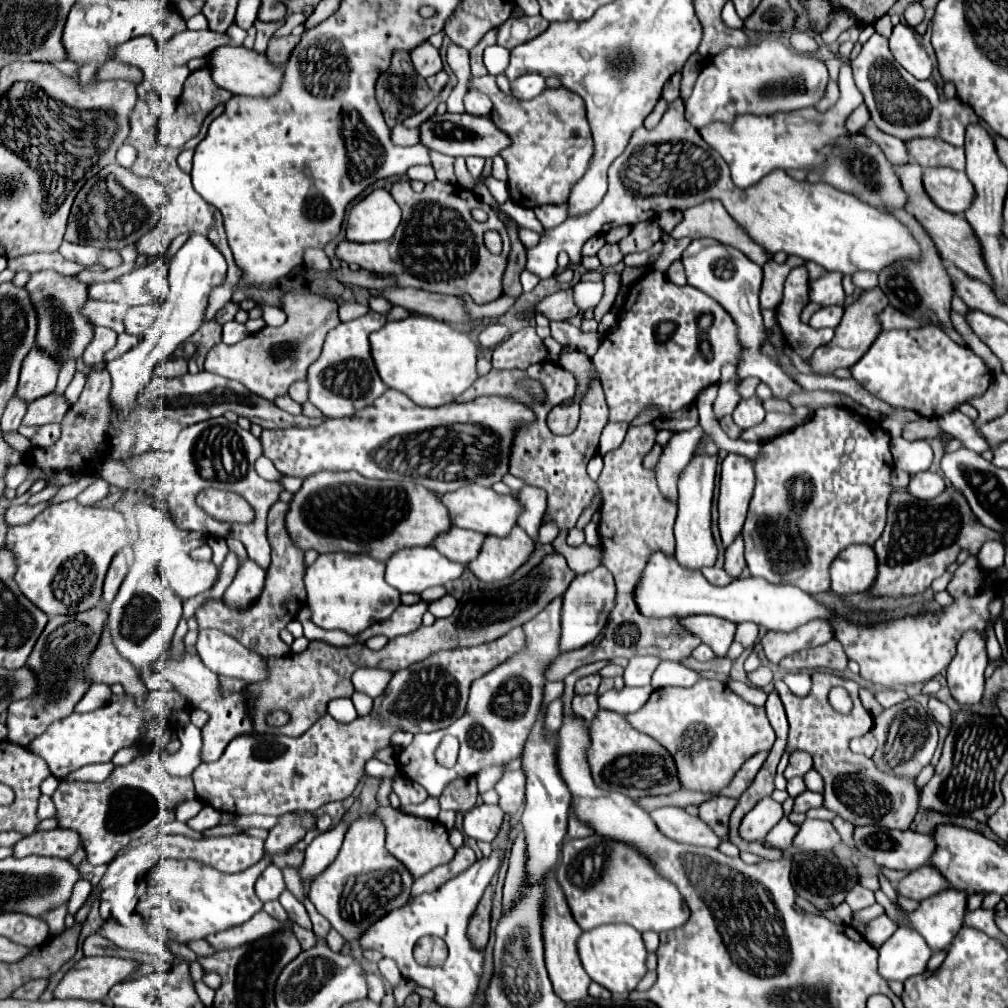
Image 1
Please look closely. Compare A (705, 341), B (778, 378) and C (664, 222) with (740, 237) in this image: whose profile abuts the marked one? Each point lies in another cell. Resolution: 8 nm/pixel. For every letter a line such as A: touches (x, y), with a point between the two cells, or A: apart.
A: apart
B: touches (732, 247)
C: touches (679, 223)

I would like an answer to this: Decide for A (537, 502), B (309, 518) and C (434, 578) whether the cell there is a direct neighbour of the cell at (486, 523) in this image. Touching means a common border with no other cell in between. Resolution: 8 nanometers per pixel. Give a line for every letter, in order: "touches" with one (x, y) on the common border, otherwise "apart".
A: touches (520, 508)
B: touches (446, 510)
C: apart

